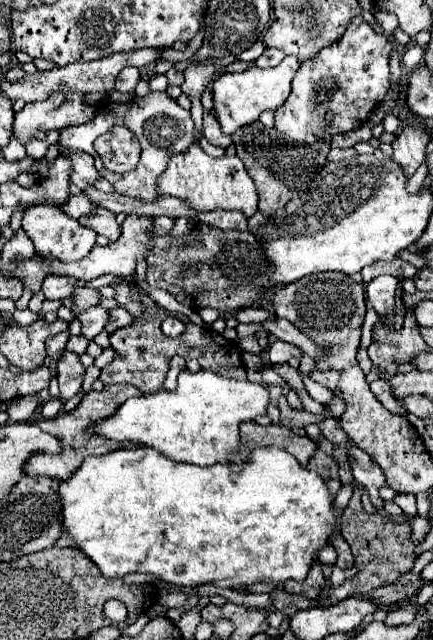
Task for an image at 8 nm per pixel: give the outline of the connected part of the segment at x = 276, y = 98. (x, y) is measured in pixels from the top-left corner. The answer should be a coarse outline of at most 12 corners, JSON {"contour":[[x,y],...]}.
{"contour":[[298,58],[274,68],[224,72],[212,84],[214,114],[232,134],[280,108]]}

